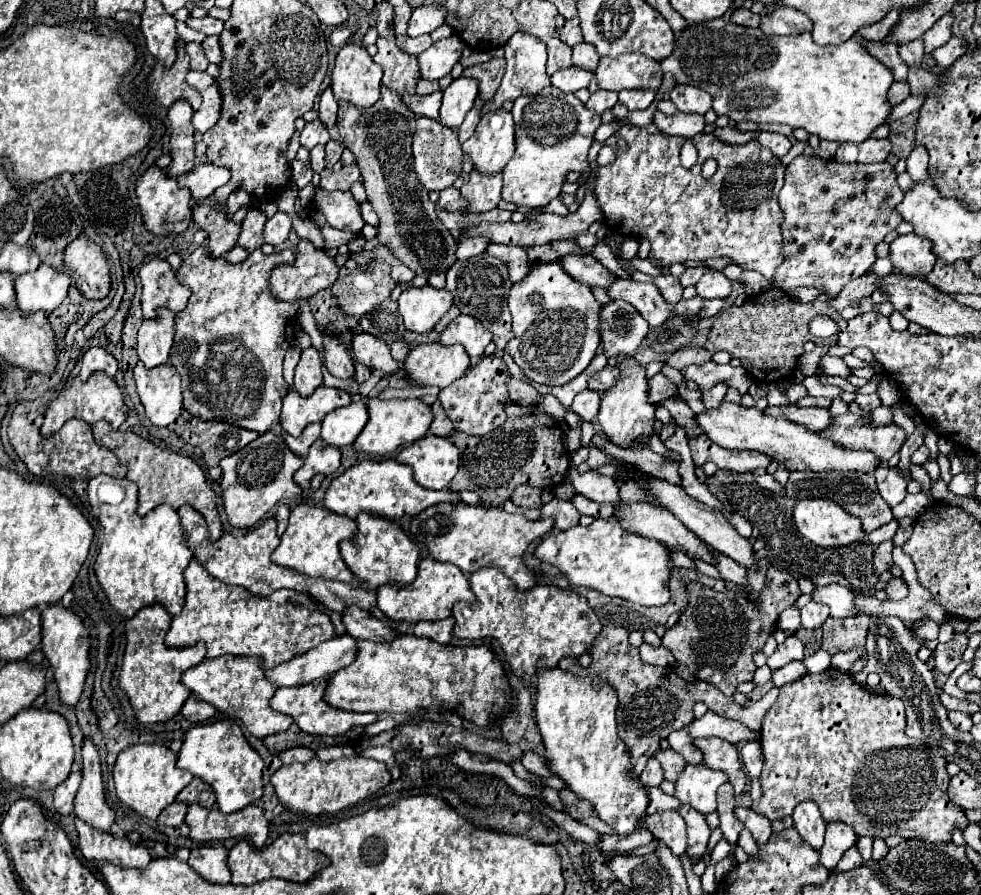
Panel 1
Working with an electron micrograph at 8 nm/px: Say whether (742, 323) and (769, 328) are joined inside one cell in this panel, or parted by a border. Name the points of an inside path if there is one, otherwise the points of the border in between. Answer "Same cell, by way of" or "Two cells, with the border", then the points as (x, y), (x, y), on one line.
Same cell, by way of (749, 319)

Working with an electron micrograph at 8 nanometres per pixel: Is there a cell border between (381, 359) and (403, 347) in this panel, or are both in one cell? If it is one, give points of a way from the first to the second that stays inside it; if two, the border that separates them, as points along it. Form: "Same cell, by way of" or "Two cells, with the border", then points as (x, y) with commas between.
Two cells, with the border (390, 345), (391, 356), (393, 357), (393, 360), (396, 360), (397, 364), (401, 367)

